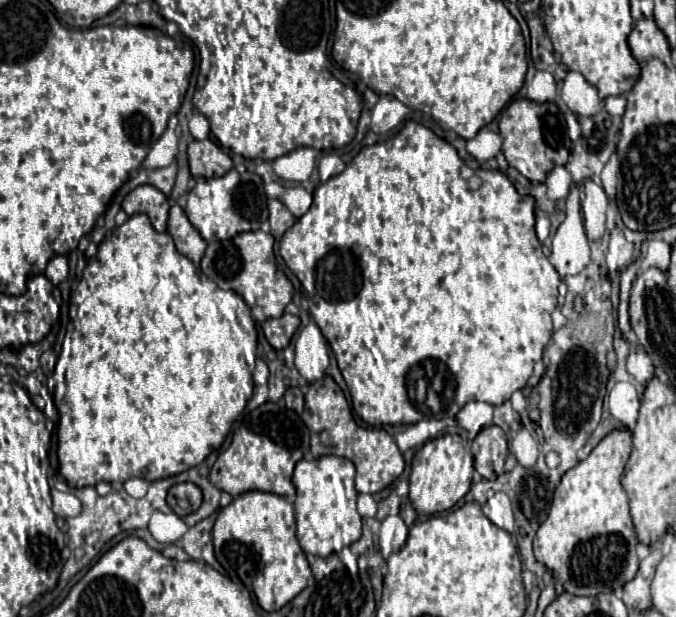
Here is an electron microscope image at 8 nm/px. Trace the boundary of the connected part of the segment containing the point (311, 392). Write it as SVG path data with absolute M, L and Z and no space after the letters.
M324 376L324 378L320 378L318 382L312 382L312 384L308 386L306 404L304 404L304 412L302 412L302 422L306 424L306 428L308 428L308 432L310 432L310 452L312 452L314 458L326 456L328 450L332 450L332 448L328 448L328 444L330 444L330 446L336 444L338 454L340 454L340 456L346 456L348 460L354 462L354 466L356 466L356 490L358 490L358 492L366 492L366 494L380 492L380 490L386 488L390 482L394 482L394 478L398 478L398 476L402 474L402 470L404 470L404 458L402 458L402 452L398 450L394 438L392 438L388 432L384 432L382 428L366 429L358 426L358 424L354 422L352 408L348 406L342 388L340 388L330 376Z

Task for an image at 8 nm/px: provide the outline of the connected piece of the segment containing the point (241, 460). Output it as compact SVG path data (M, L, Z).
M240 426L234 434L236 436L232 438L230 446L218 456L216 464L210 470L210 482L214 482L214 486L218 486L222 492L228 492L232 496L238 496L248 490L274 492L280 496L296 494L296 488L292 484L292 472L296 462L292 460L286 448L278 446L268 436L256 436L256 432L248 430L246 426Z

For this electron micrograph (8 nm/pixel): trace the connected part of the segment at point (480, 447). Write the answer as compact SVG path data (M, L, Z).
M498 426L482 428L472 442L472 454L474 468L482 478L494 480L496 476L500 476L504 472L502 468L508 456L508 442L504 430Z

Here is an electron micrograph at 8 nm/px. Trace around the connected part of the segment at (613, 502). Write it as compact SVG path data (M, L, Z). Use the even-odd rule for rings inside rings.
M618 428L606 434L586 460L570 468L552 500L546 522L534 538L534 554L576 596L596 596L622 588L638 572L636 534L630 518L628 496L620 484L622 470L632 450L632 432Z

